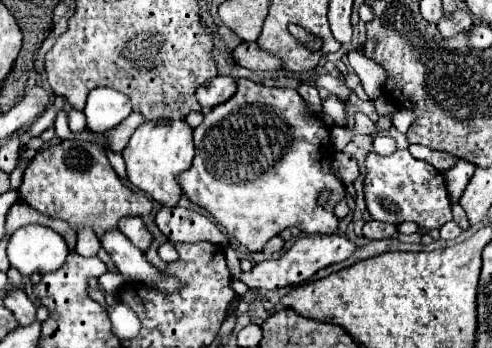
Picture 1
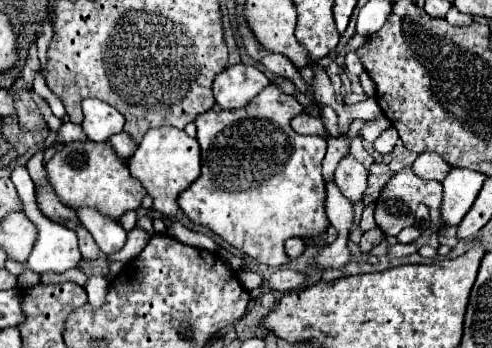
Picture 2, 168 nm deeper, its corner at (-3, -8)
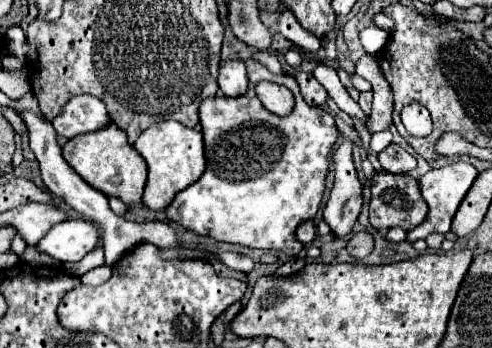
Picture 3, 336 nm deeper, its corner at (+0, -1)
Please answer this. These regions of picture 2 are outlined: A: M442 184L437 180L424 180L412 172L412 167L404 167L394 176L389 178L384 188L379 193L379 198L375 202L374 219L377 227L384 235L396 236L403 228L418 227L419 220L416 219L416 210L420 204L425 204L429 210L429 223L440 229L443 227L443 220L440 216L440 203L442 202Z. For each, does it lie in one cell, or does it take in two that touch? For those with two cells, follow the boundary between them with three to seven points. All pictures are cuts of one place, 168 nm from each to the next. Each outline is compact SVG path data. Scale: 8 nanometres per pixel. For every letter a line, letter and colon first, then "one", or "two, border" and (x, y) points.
A: one

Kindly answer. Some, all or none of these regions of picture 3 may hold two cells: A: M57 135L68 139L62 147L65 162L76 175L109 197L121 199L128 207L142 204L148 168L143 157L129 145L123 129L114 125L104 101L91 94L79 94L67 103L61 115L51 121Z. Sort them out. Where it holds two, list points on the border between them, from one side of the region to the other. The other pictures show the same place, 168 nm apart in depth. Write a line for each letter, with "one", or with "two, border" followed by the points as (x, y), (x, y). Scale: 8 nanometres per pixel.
A: two, border (111, 121), (102, 128), (76, 134), (68, 139)

